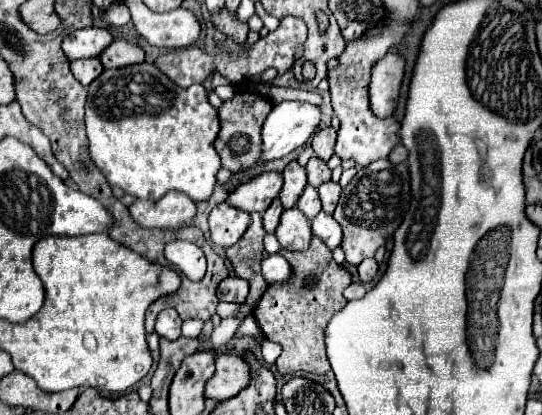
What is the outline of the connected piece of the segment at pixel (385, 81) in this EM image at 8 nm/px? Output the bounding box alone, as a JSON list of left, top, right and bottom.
[369,52,405,118]

